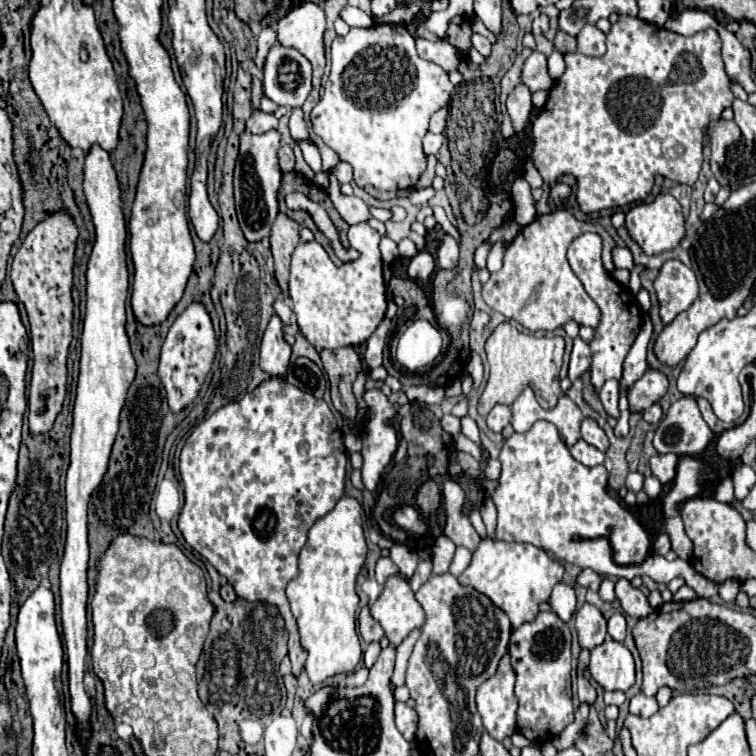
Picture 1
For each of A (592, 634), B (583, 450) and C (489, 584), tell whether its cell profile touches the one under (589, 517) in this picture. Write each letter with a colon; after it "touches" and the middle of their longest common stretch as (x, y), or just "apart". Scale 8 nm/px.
A: apart
B: touches (582, 463)
C: touches (533, 545)

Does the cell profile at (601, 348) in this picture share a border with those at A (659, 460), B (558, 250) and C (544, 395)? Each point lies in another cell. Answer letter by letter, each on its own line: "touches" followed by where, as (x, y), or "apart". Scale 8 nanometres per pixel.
A: apart
B: touches (579, 278)
C: apart

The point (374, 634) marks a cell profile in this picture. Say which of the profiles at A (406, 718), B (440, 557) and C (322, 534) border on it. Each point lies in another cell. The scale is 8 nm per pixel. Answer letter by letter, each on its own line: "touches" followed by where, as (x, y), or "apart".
A: apart
B: apart
C: touches (356, 627)

